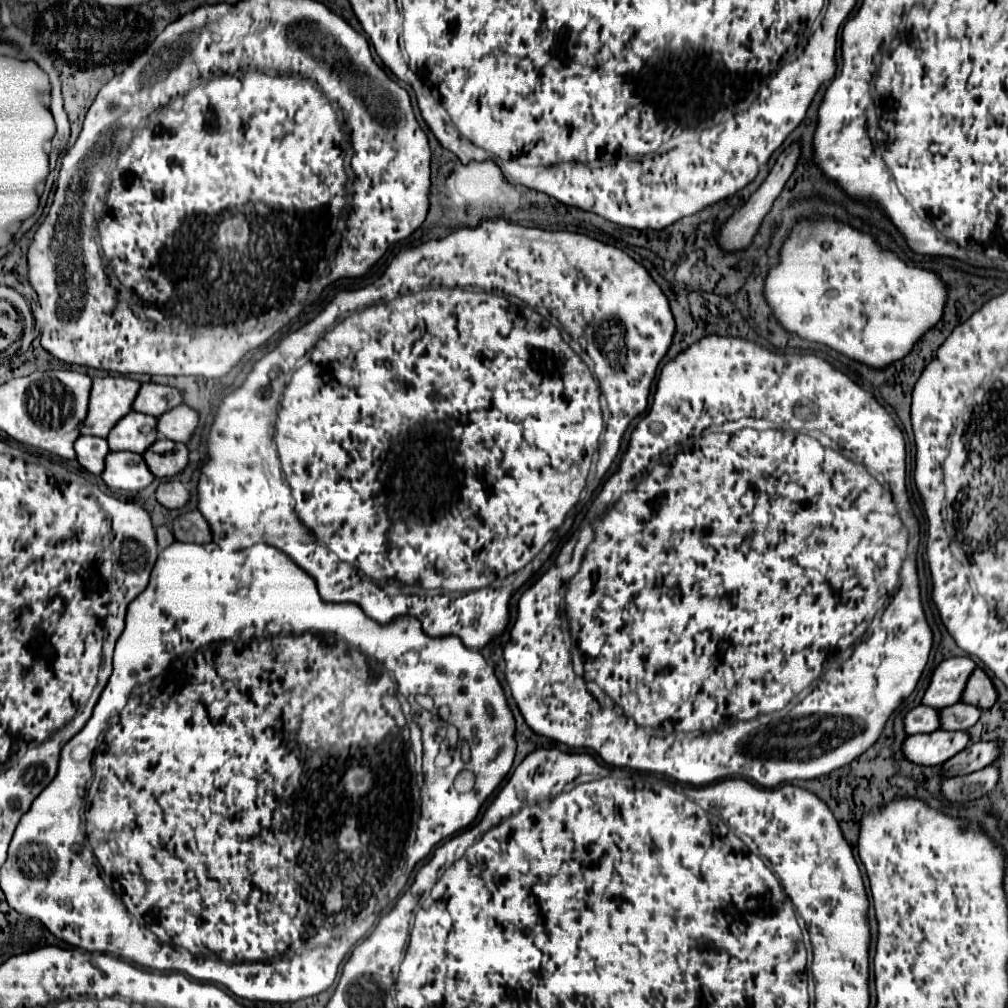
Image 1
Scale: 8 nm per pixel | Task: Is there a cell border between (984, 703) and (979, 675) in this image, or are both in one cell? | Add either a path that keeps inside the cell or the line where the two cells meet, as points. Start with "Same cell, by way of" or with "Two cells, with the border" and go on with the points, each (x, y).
Same cell, by way of (980, 689)

